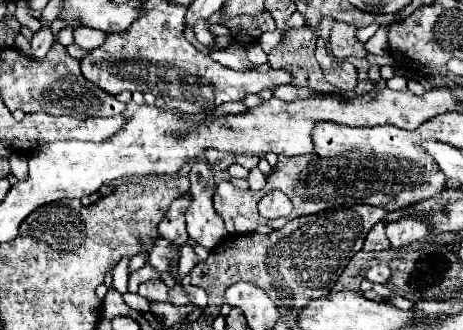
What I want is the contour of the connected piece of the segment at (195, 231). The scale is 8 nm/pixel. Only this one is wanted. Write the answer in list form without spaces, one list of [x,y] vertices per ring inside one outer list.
[[[195,159],[189,169],[189,209],[185,213],[187,217],[187,233],[191,239],[195,239],[199,245],[213,249],[223,237],[227,235],[223,219],[213,209],[213,193],[215,193],[215,181],[213,171],[205,163],[205,159]]]

